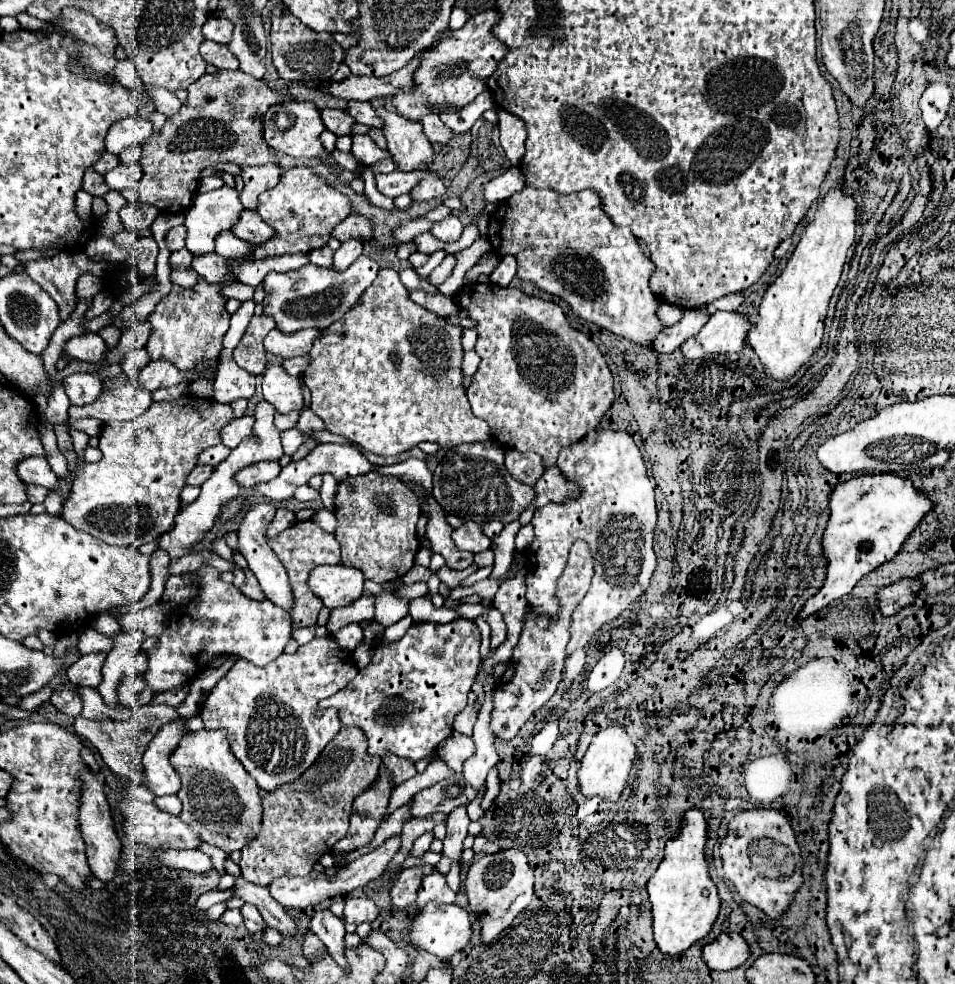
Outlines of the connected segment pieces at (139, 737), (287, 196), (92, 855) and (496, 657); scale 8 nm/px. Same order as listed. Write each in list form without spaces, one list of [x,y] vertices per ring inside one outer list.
[[[157,704],[157,706],[145,706],[145,708],[139,708],[133,712],[133,716],[125,722],[111,722],[111,720],[99,720],[99,722],[91,722],[91,720],[85,720],[85,718],[75,718],[75,734],[81,736],[83,740],[91,742],[103,762],[117,774],[117,776],[125,776],[127,780],[131,780],[133,784],[143,784],[145,782],[145,776],[143,776],[143,754],[149,746],[149,742],[155,738],[153,734],[157,734],[165,724],[173,722],[181,718],[177,714],[175,708],[171,706],[163,706],[163,704]]]
[[[299,166],[285,170],[281,174],[279,184],[259,196],[257,212],[265,214],[265,222],[271,228],[279,230],[279,238],[275,238],[275,242],[267,242],[263,250],[259,250],[259,246],[253,246],[255,258],[265,258],[275,254],[307,254],[311,250],[323,248],[329,242],[333,228],[347,216],[351,216],[353,208],[349,196],[329,186],[329,182],[323,176],[319,176],[313,168]]]
[[[91,770],[81,772],[81,778],[85,782],[85,788],[83,788],[83,798],[81,798],[79,822],[81,822],[81,832],[83,832],[83,838],[87,844],[87,862],[91,866],[93,876],[107,882],[117,874],[117,860],[119,860],[119,852],[121,852],[121,842],[119,842],[115,828],[113,828],[113,820],[111,820],[109,804],[103,794],[101,780]]]
[[[515,552],[515,558],[519,560],[517,564],[517,576],[511,580],[505,580],[495,598],[493,604],[495,608],[501,612],[505,624],[507,624],[507,640],[495,650],[491,652],[491,656],[483,662],[483,668],[479,672],[479,676],[487,676],[491,674],[493,664],[501,664],[501,662],[509,662],[513,648],[519,642],[519,636],[523,632],[523,624],[525,624],[525,612],[527,612],[527,600],[525,600],[525,558],[521,552]]]

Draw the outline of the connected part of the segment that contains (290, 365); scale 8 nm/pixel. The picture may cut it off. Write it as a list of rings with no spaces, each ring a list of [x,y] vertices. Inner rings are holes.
[[[305,354],[305,356],[299,356],[299,358],[283,360],[281,366],[287,370],[287,374],[291,374],[291,376],[301,376],[301,374],[307,370],[309,362],[311,362],[311,358],[309,358],[309,354]]]

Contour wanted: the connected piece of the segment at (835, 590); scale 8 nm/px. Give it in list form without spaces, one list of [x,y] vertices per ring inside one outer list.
[[[865,474],[835,486],[831,492],[831,518],[823,536],[823,552],[829,560],[827,580],[819,594],[807,600],[799,612],[799,620],[819,612],[831,600],[851,594],[855,584],[881,564],[889,562],[919,526],[919,522],[933,510],[933,502],[913,486],[911,480],[897,474]]]

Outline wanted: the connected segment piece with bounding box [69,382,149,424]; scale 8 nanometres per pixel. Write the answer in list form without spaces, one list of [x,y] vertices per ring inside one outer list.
[[[127,382],[121,388],[103,392],[93,404],[89,406],[71,406],[69,420],[81,418],[97,418],[101,422],[121,422],[131,420],[143,414],[149,406],[149,392],[143,390],[139,384]]]

